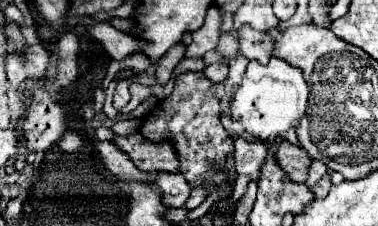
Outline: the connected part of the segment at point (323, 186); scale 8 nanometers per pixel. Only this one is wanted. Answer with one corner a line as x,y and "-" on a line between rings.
326,173
326,175
322,175
322,179
314,185
314,187
310,187
310,191
314,193
314,197
324,197
324,195
328,195
328,191
330,191
330,187
332,187
332,183
330,183
330,175

